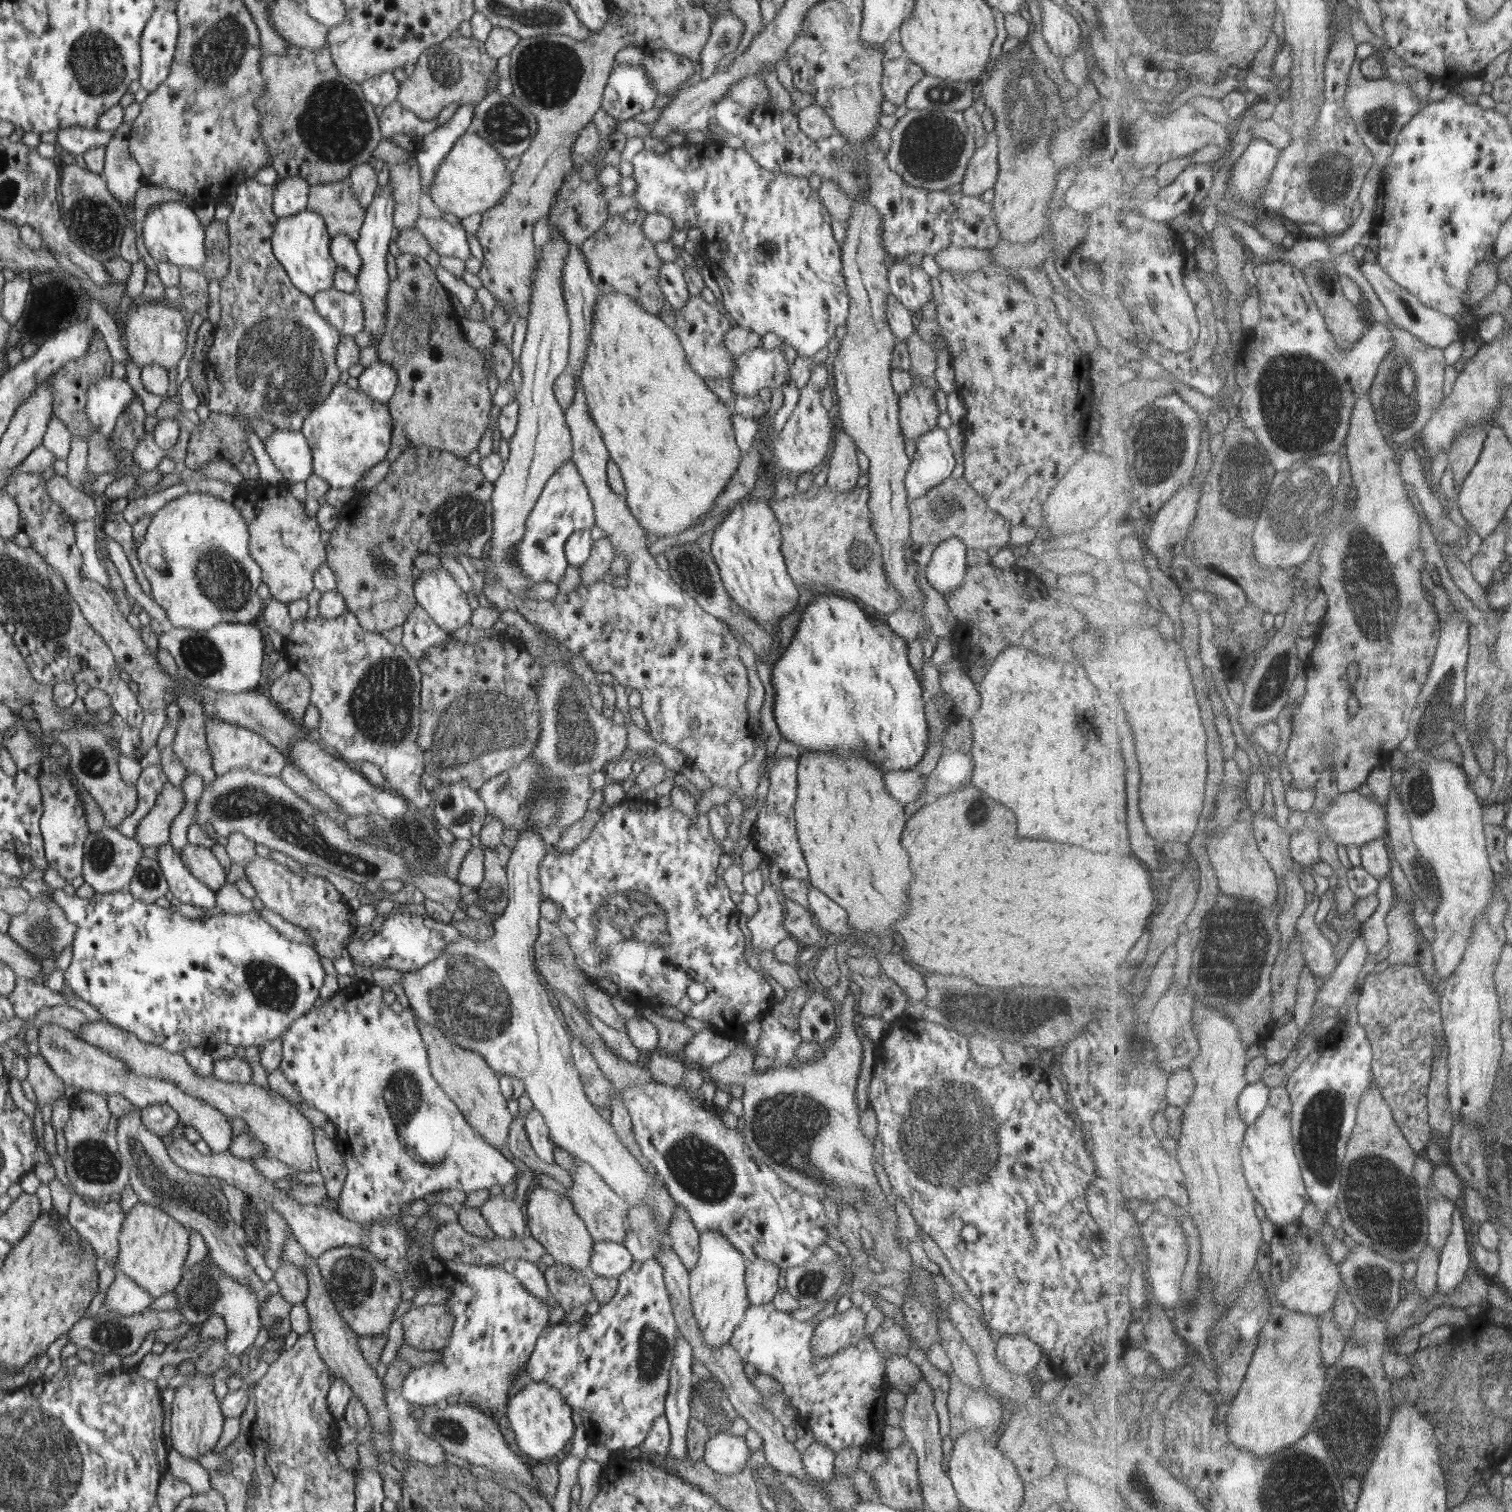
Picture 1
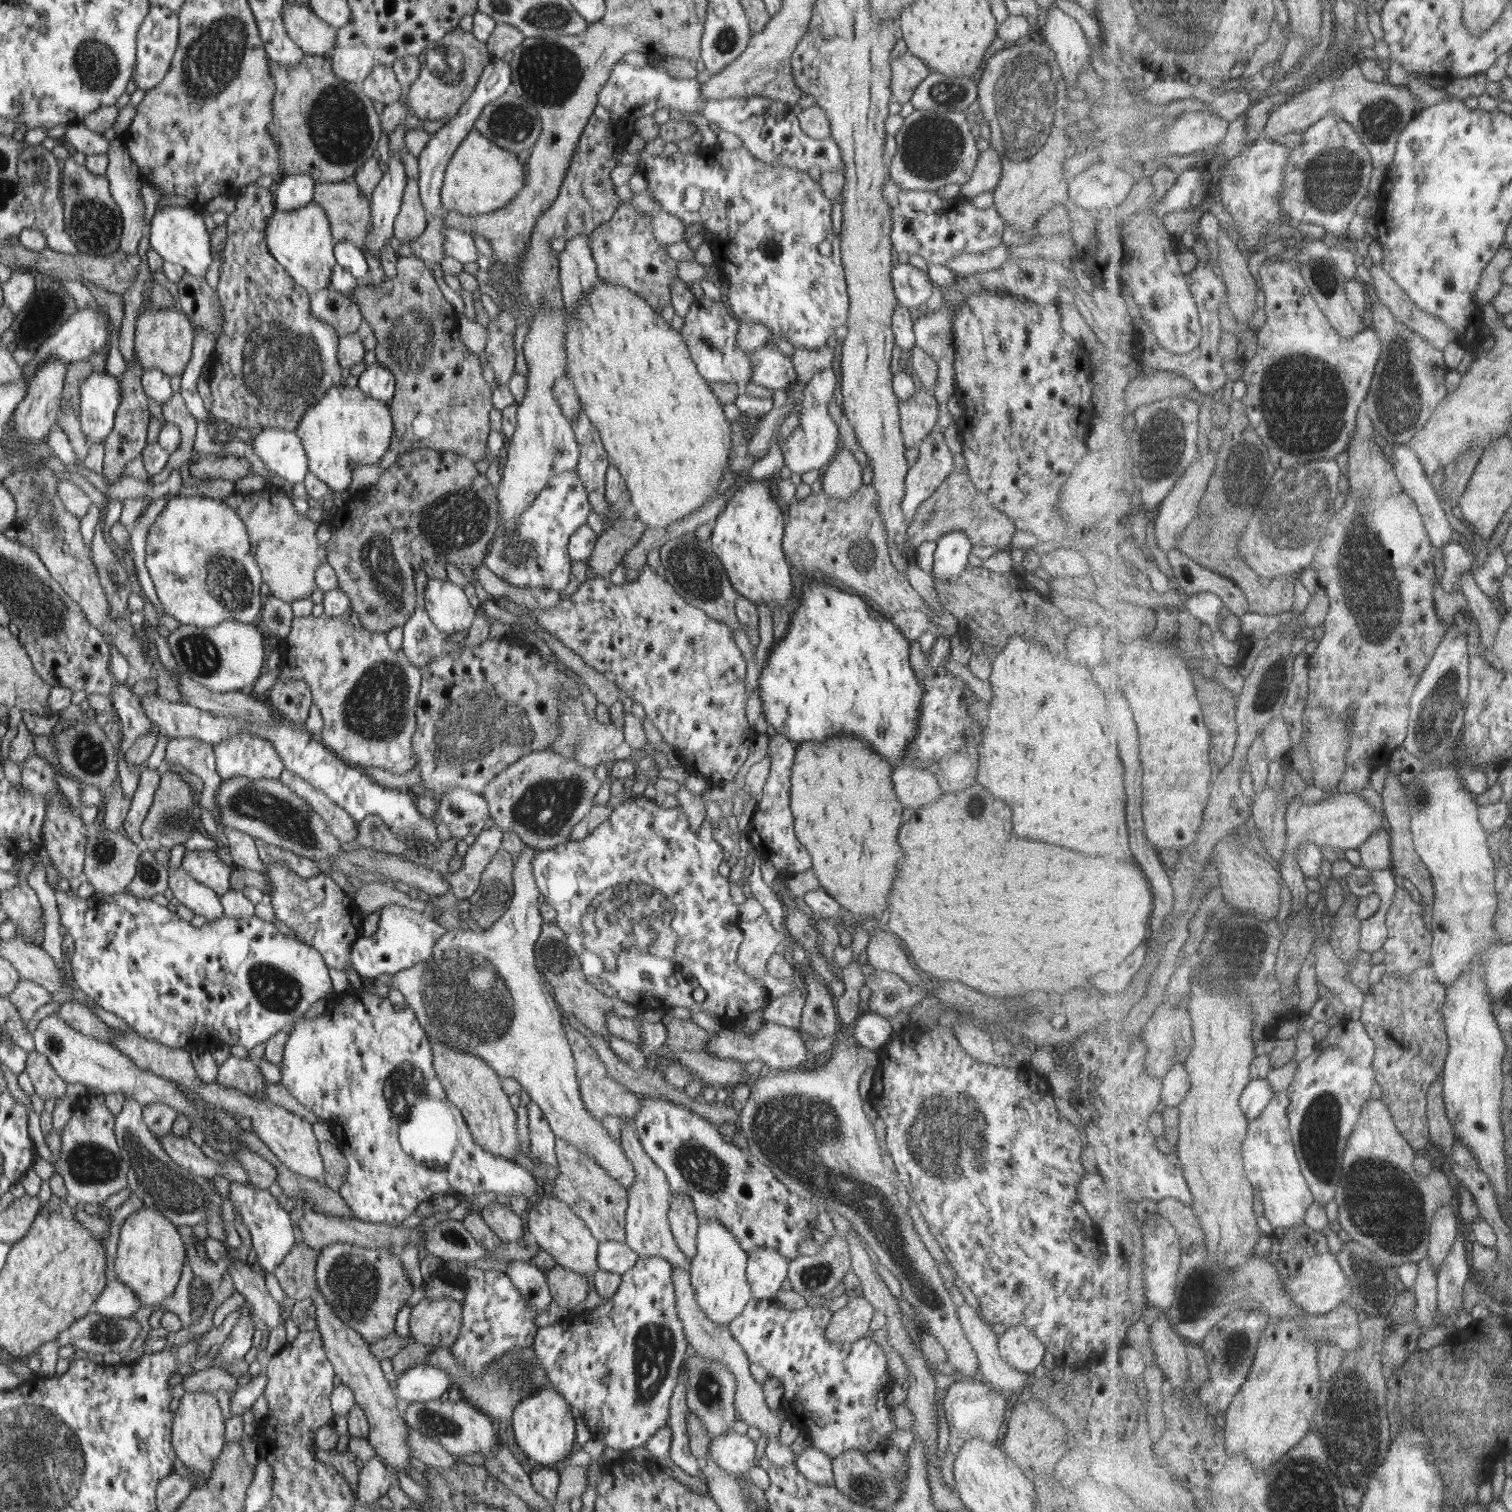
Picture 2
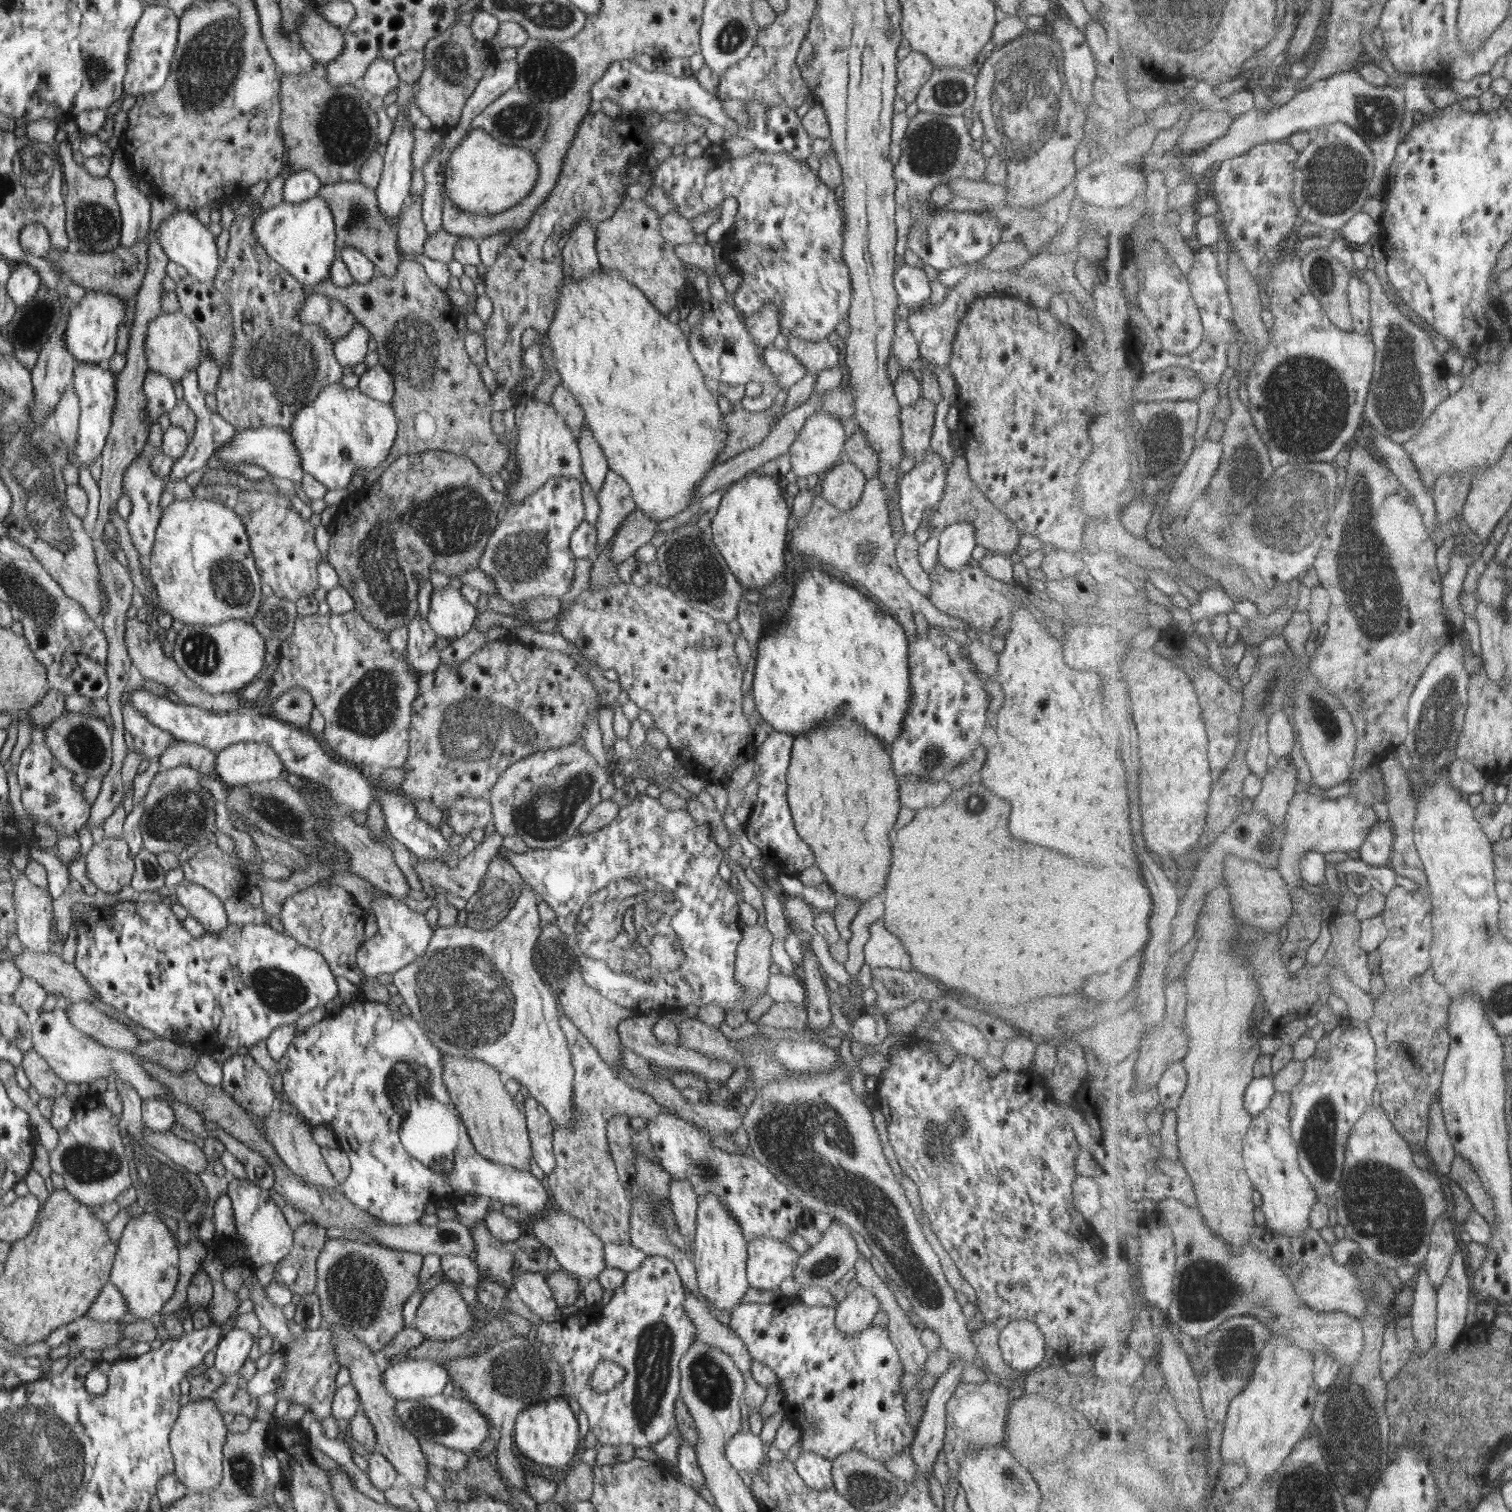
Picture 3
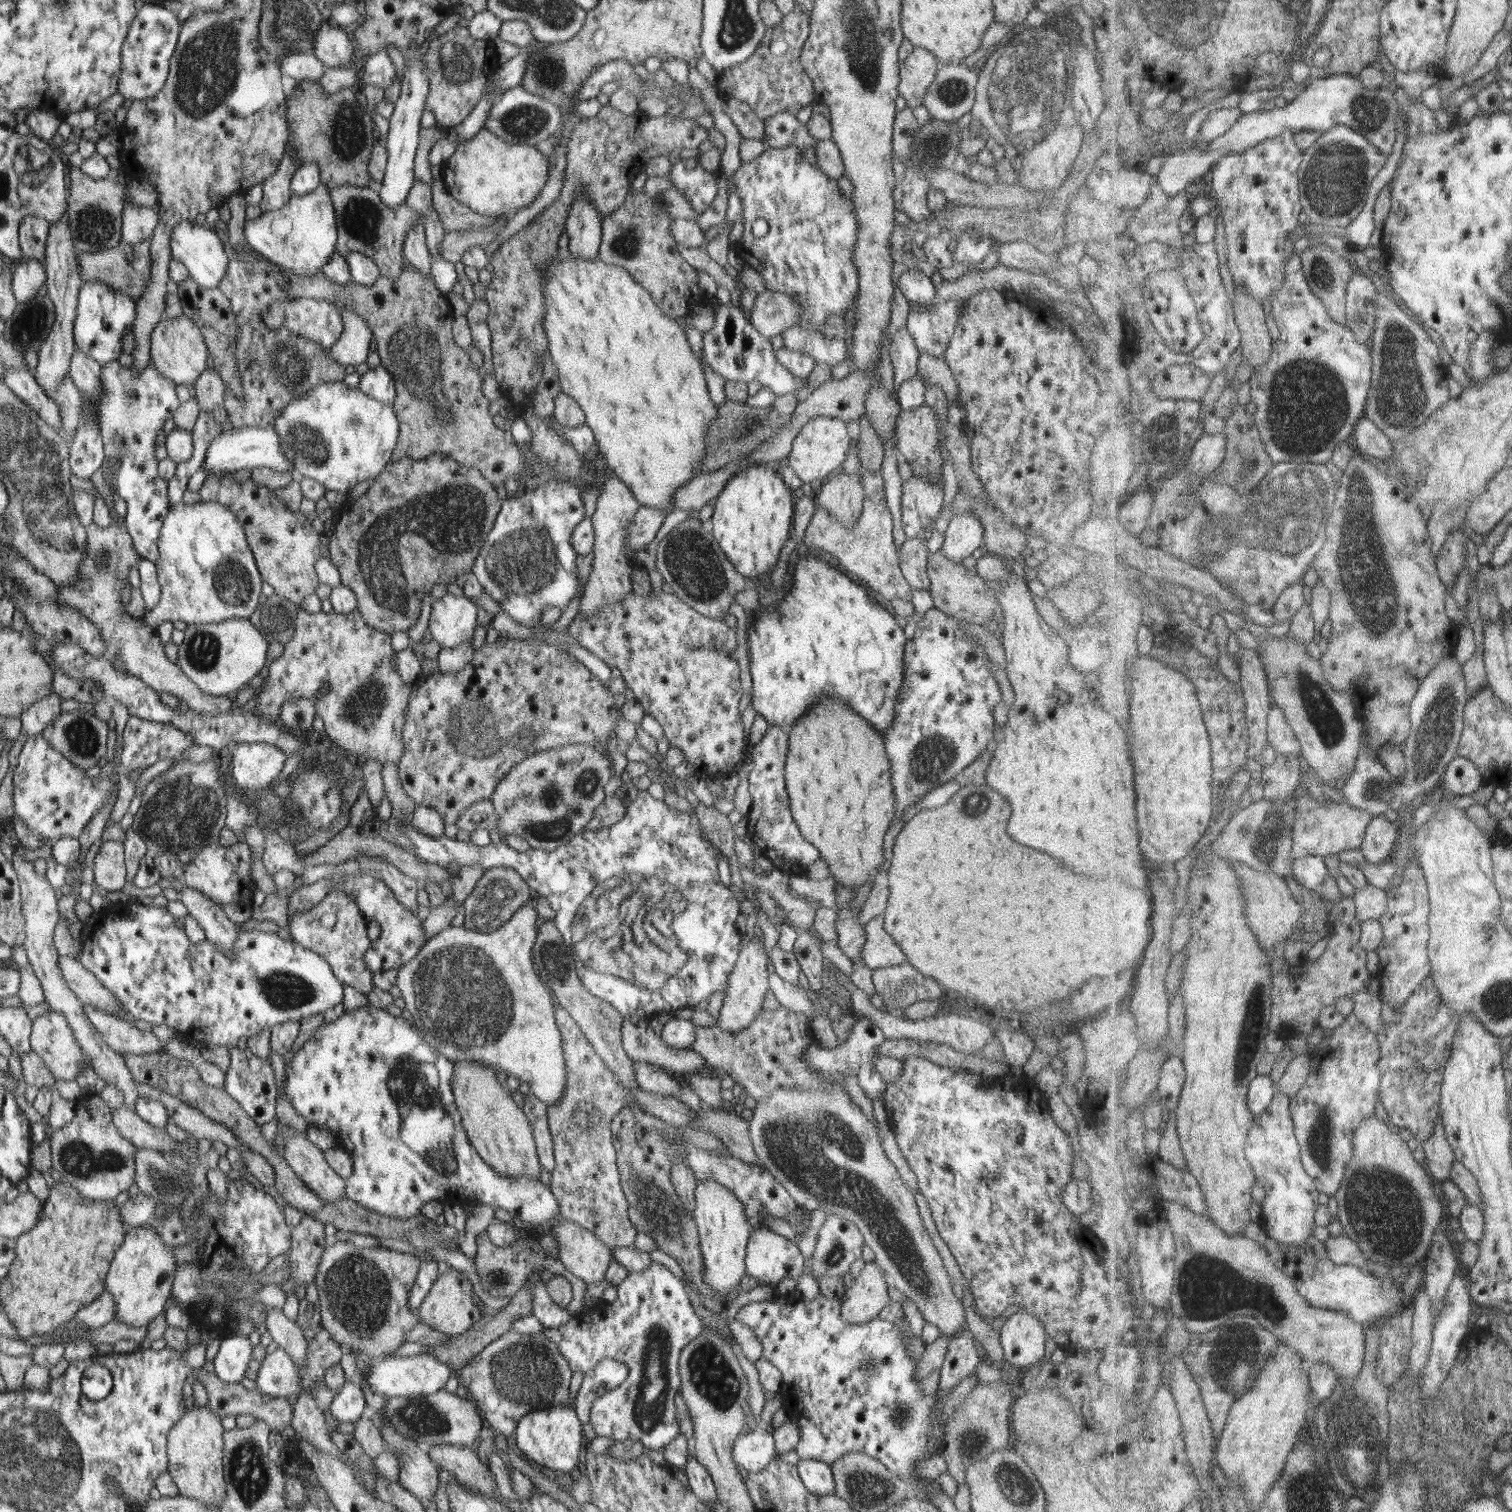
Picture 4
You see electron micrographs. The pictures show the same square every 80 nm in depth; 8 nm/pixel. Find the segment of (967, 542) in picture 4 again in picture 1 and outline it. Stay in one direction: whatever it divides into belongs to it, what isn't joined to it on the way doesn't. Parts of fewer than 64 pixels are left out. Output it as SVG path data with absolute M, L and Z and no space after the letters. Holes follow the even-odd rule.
M951 537L938 544L930 562L924 569L928 582L945 598L946 593L954 593L965 579L967 571L967 549L962 540Z

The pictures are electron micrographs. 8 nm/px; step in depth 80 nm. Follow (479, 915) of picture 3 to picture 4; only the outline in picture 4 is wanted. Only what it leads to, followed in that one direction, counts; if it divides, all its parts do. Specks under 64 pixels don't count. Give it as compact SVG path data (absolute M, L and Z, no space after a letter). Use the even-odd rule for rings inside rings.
M495 866L484 870L470 897L463 901L462 911L466 920L463 926L479 932L494 932L508 922L517 910L527 904L532 897L532 889L517 871L508 866Z

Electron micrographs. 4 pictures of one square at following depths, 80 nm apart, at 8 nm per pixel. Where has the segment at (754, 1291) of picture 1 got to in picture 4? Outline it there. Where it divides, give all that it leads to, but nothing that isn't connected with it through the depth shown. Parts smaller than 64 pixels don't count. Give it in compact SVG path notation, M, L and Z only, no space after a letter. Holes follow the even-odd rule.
M766 1227L751 1232L745 1252L745 1269L761 1284L773 1287L784 1277L797 1278L806 1271L797 1244Z

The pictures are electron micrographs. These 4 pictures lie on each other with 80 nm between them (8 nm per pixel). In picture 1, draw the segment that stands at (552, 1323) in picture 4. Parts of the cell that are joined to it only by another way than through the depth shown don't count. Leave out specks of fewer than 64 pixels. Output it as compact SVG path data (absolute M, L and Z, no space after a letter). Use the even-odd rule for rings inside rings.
M510 1257L502 1264L502 1268L512 1273L528 1292L541 1300L546 1300L549 1288L542 1267L530 1261Z

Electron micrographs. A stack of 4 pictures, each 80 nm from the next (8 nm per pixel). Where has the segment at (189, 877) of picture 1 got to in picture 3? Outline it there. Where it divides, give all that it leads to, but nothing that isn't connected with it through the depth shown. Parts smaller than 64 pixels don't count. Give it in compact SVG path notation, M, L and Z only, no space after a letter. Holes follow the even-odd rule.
M184 878L175 893L178 896L178 902L188 910L189 914L200 921L206 932L221 934L229 926L224 902L220 897L214 896L209 889Z

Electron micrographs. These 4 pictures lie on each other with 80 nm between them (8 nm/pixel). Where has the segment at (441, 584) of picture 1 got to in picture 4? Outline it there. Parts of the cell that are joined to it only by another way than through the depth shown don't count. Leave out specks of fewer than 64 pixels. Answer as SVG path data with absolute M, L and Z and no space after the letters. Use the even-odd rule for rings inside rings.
M446 593L432 604L428 630L443 651L447 651L471 640L477 613L477 606L468 597Z

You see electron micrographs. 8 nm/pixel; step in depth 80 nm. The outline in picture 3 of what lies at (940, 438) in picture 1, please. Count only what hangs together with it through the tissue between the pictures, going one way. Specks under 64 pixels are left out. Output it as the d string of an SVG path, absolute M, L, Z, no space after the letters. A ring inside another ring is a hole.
M929 446L925 459L920 464L915 465L908 474L901 476L898 485L900 492L899 506L905 534L913 534L925 520L931 519L935 515L938 502L943 498L947 472L946 465L944 465L940 455L934 453Z

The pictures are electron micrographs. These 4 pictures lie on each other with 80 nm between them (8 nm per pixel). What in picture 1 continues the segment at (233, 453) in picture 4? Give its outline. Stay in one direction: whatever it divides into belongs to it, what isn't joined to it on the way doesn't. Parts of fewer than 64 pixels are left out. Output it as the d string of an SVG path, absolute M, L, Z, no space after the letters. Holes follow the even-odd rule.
M276 430L263 444L268 458L291 484L306 482L314 474L312 453L301 432Z

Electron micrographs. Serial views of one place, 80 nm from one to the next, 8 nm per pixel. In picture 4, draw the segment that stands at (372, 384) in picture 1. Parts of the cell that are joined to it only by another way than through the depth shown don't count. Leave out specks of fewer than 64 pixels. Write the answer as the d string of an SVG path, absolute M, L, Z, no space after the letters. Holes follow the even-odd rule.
M382 365L368 369L367 373L361 376L359 389L383 403L393 404L397 397L394 379Z

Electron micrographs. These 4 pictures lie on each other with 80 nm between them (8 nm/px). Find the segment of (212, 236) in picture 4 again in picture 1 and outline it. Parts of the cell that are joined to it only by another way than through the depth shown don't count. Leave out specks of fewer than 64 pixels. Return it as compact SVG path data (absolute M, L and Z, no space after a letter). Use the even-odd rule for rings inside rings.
M169 201L153 206L144 220L142 236L144 236L144 244L149 254L157 262L170 262L180 268L198 270L202 270L202 266L206 262L204 228L200 224L198 216L194 214L192 205L180 201Z

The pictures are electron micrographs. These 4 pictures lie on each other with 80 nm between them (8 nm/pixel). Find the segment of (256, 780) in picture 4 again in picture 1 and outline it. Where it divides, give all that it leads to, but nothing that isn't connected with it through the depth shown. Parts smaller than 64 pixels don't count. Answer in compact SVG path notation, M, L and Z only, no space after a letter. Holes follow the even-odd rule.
M220 718L206 719L207 743L212 754L212 769L217 776L222 776L234 769L248 769L270 776L281 776L282 769L287 766L285 756L269 741L254 730Z

